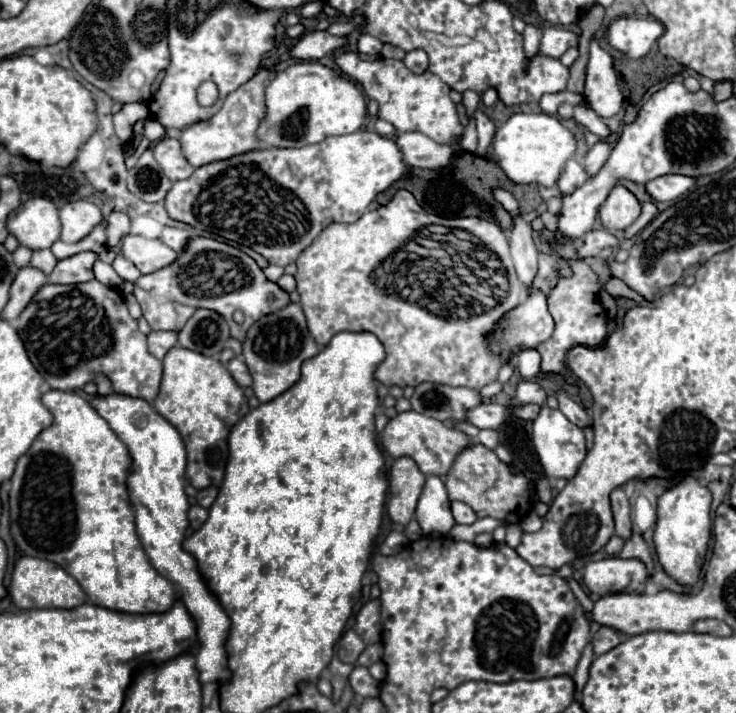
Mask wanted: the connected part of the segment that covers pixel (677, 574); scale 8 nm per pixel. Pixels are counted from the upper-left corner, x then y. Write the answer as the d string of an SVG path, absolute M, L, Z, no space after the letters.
M686 477L682 483L668 489L658 499L658 523L654 529L654 547L658 563L662 565L666 575L670 575L672 579L686 587L694 587L698 583L704 565L712 531L710 503L712 503L710 491L692 477Z

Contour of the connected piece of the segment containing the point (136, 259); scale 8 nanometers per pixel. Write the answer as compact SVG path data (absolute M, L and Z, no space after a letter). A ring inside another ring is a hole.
M126 235L120 243L120 253L142 273L158 271L178 257L178 253L166 247L160 239L146 239L138 235Z

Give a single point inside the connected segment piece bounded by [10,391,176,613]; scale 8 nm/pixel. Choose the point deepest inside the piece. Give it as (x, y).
(69, 504)

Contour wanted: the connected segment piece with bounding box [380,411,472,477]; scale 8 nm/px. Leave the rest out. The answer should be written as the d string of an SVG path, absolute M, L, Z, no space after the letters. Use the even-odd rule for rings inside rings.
M404 411L404 413L398 413L394 419L390 419L388 425L384 427L380 443L394 459L410 457L416 461L418 469L424 475L438 475L438 477L444 477L448 473L450 465L454 463L456 455L464 447L472 445L472 441L462 431L446 427L442 421L430 419L430 417L420 415L416 411Z

